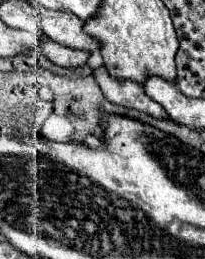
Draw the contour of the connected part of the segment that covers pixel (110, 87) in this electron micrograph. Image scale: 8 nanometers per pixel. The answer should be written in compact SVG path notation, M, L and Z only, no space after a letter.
M105 65L93 69L93 77L95 77L97 85L101 87L103 95L111 103L133 107L133 109L139 109L153 117L167 117L163 107L145 95L141 85L133 85L133 81L117 81L115 77L109 77L109 73L105 73Z

